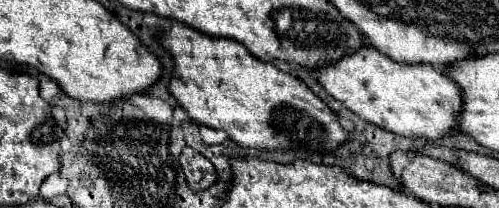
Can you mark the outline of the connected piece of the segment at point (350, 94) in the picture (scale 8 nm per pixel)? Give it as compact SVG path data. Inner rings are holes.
M366 46L344 58L312 70L320 86L338 102L346 104L362 120L400 136L436 140L456 128L460 112L460 88L434 64L400 64L376 48Z

